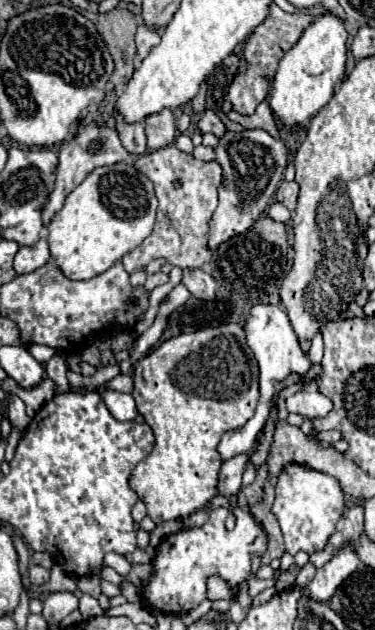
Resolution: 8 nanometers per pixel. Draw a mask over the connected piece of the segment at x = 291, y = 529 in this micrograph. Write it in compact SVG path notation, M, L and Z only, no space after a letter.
M286 464L276 482L276 498L272 504L272 514L276 516L284 546L288 554L296 554L300 550L314 554L324 550L324 544L336 530L336 522L344 512L344 492L340 482L324 472L316 472L304 464Z

